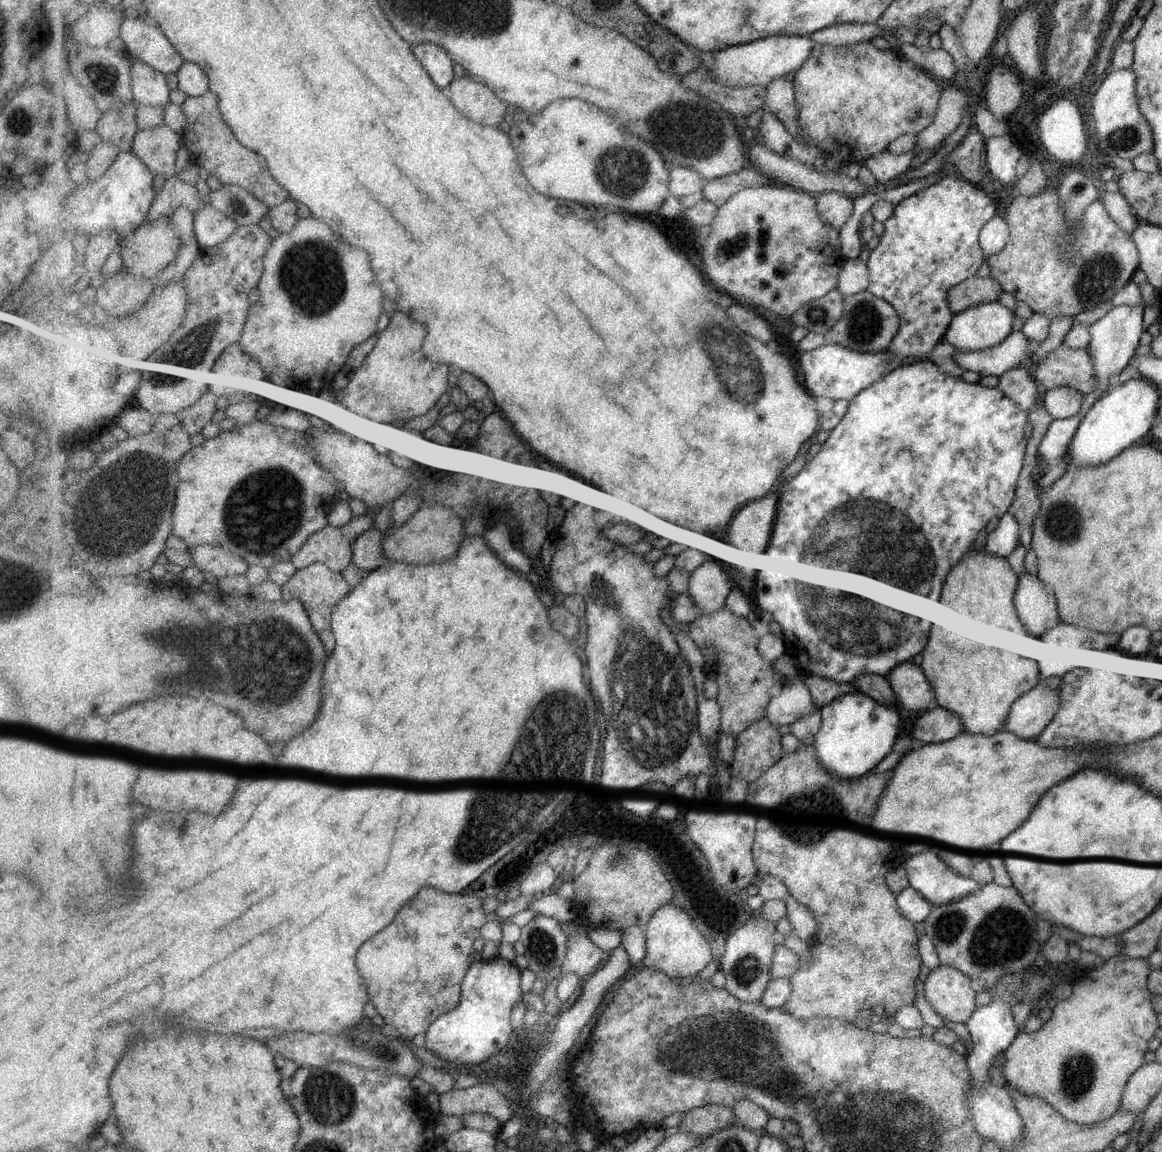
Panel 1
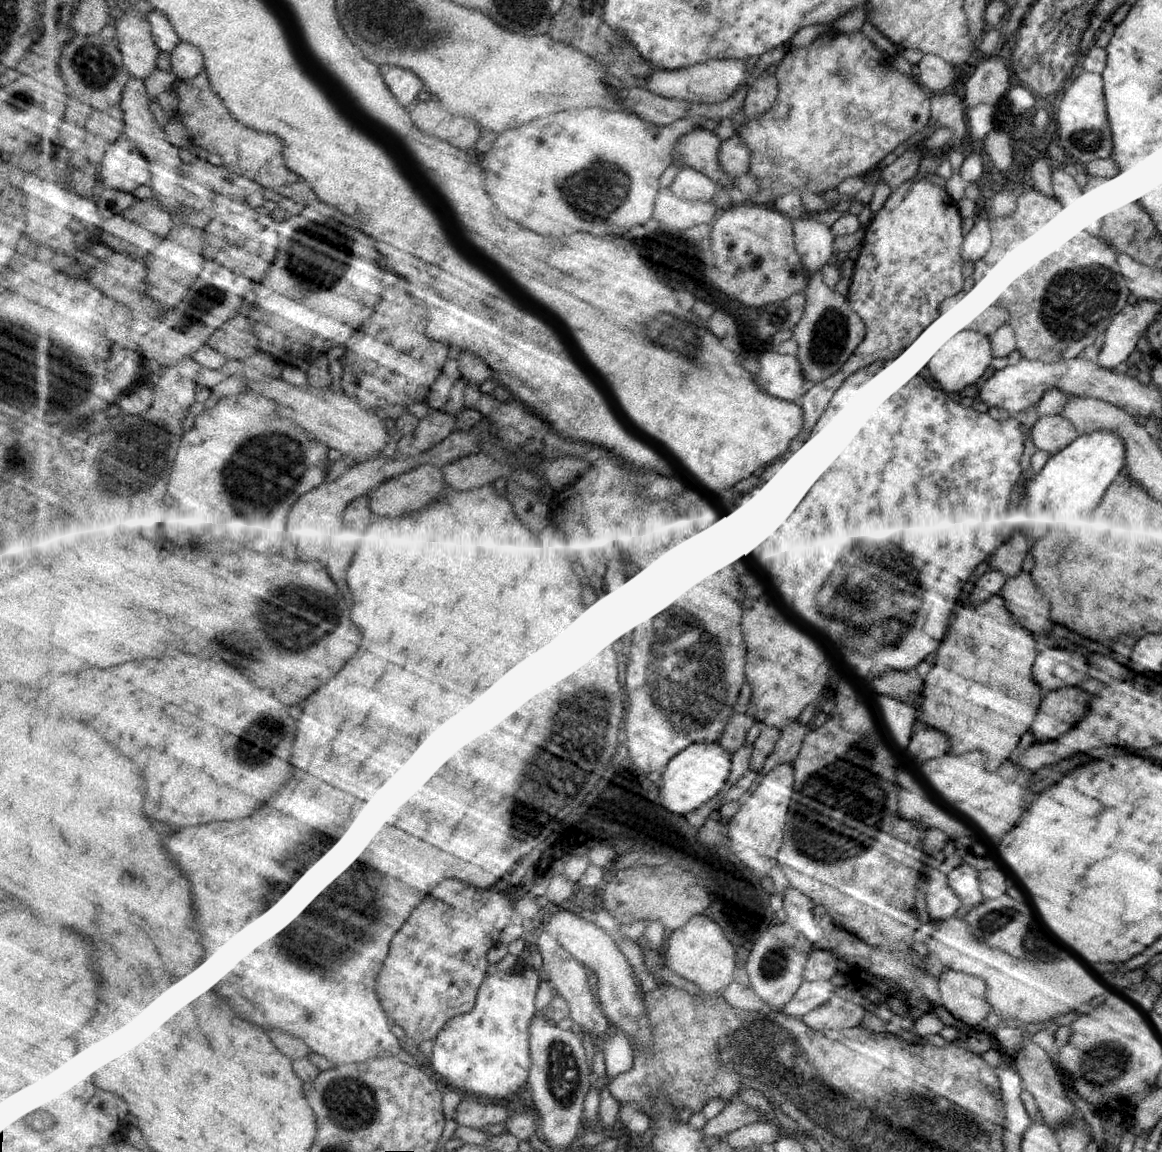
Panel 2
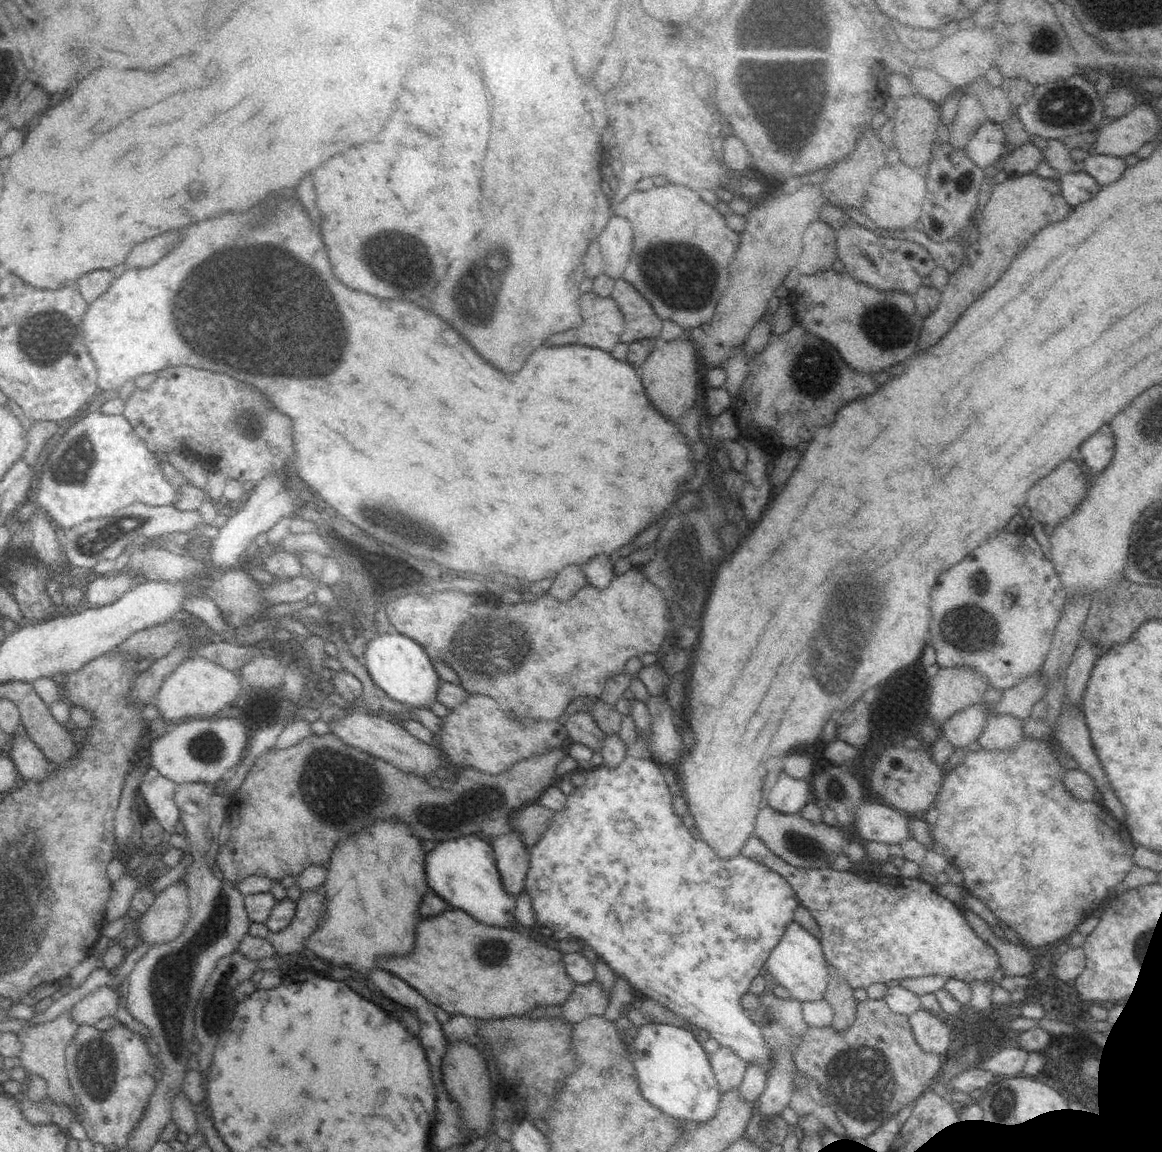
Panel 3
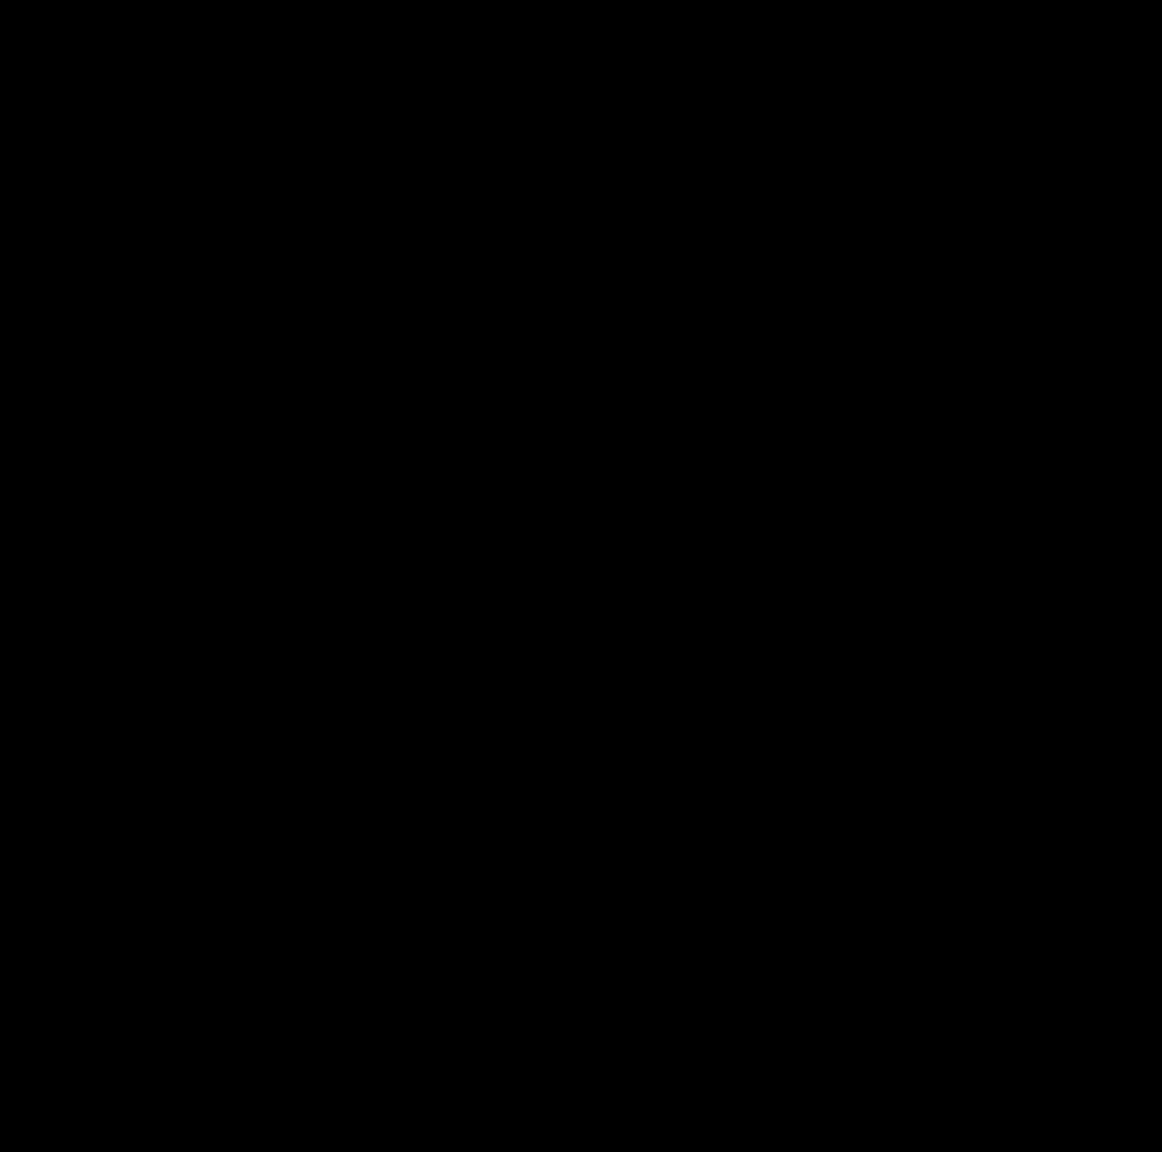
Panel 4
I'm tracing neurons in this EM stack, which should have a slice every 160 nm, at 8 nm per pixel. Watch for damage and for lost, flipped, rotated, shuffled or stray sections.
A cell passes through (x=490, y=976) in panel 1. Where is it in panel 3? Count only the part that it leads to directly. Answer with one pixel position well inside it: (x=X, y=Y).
(x=98, y=466)

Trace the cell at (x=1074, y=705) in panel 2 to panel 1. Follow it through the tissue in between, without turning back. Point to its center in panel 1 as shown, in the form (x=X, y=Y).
(x=1034, y=710)

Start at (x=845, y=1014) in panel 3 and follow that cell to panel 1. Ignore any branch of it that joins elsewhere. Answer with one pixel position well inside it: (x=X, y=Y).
(x=970, y=292)

